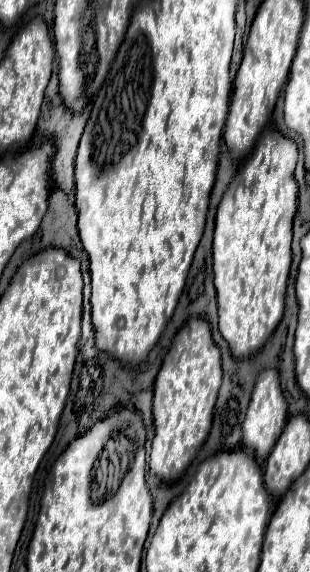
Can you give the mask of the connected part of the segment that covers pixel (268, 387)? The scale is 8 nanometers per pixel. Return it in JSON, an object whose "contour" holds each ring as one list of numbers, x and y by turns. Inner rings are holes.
{"contour":[[265,369,257,377,257,383,255,383,255,389,251,395,251,403,249,403,245,421,243,421,243,445,257,453,255,459,259,463,263,463,269,457,273,445,277,443,277,439,285,427,285,421,287,421,287,403,285,403,281,385,279,385,279,373,275,369]]}

